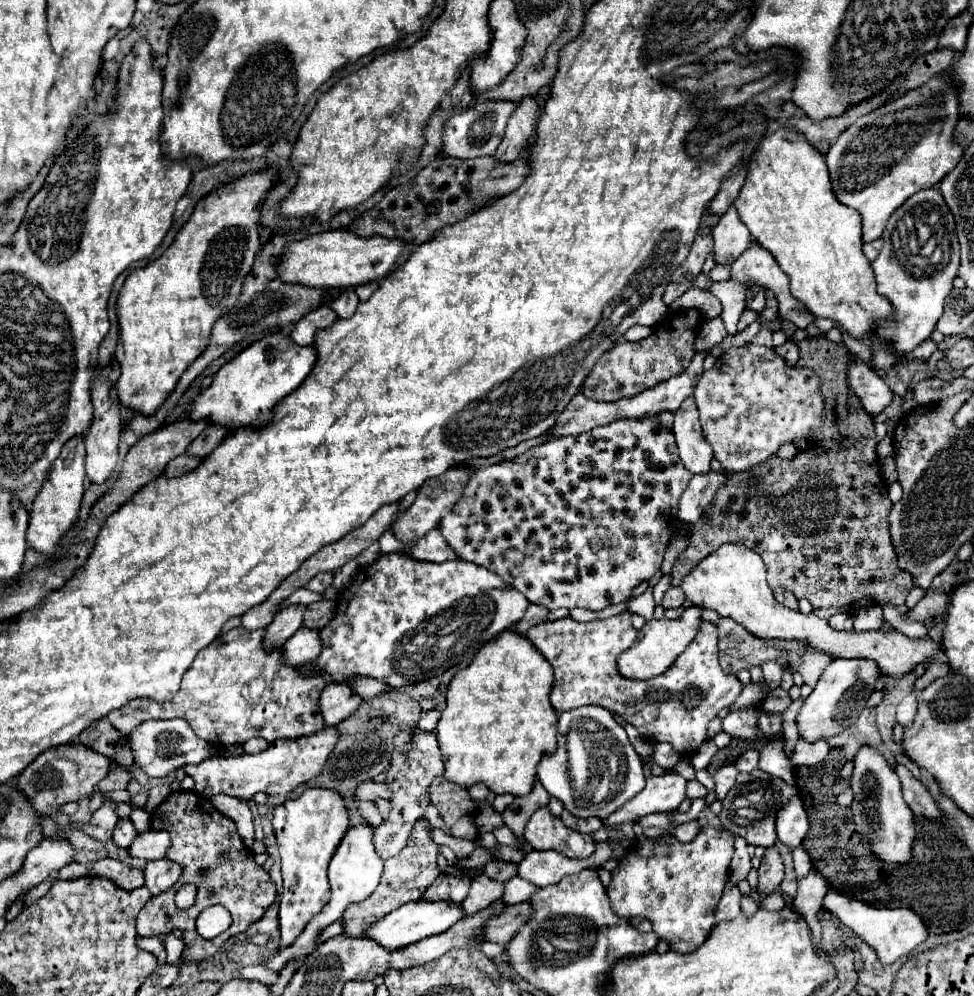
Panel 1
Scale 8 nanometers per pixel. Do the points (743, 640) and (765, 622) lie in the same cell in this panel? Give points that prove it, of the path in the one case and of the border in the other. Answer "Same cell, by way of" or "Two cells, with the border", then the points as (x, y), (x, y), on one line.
Two cells, with the border (721, 617), (735, 620), (744, 628), (747, 628), (754, 636), (759, 636), (760, 638), (805, 640), (813, 646), (814, 650)

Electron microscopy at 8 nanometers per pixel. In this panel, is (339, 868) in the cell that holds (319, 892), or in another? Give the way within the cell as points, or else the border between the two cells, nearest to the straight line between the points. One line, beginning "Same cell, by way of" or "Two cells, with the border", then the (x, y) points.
Two cells, with the border (313, 919), (330, 901), (331, 887), (329, 887), (327, 869), (329, 861), (332, 859), (333, 853), (336, 851), (340, 841)

